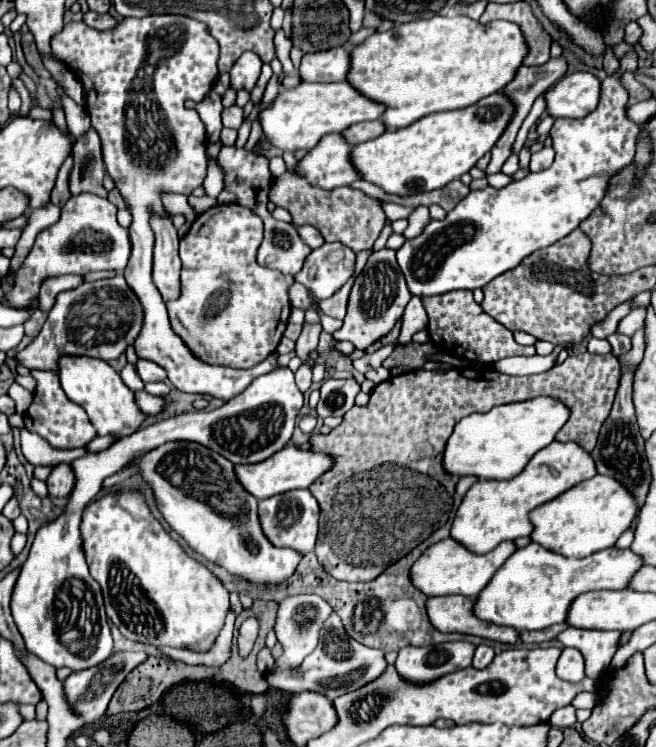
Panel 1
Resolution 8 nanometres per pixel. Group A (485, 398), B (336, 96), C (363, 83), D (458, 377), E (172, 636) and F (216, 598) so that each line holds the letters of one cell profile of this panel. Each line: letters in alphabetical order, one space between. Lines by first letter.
A D
B
C
E F

